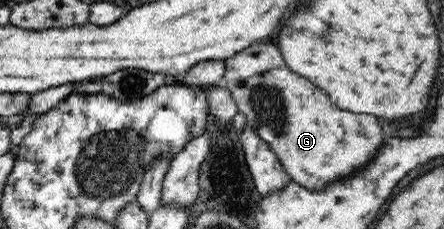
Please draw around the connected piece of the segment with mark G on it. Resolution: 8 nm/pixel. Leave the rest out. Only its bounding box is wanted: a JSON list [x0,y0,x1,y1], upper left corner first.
[224,42,384,189]

